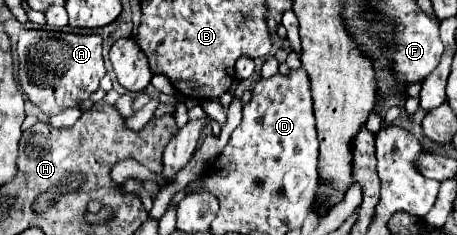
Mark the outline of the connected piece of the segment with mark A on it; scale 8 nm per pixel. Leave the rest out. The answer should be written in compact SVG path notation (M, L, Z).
M22 28L16 44L18 52L18 84L28 100L38 106L48 118L68 108L78 108L90 98L106 74L102 58L102 36L70 34L52 30Z

